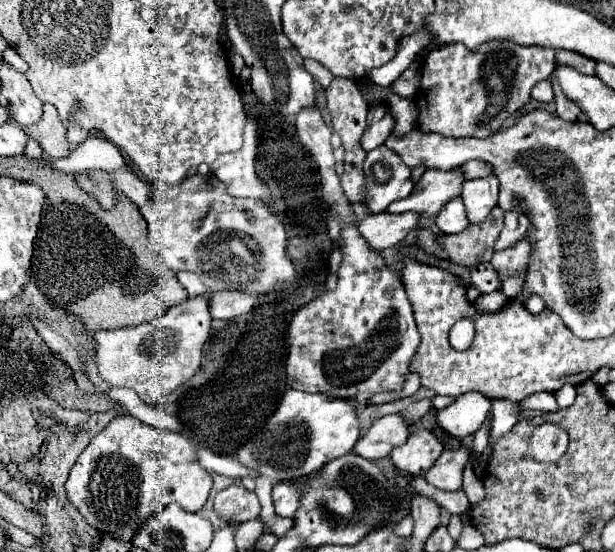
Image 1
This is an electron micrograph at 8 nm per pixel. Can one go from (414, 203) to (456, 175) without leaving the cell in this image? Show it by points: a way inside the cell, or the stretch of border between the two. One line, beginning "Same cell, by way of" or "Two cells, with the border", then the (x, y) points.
Same cell, by way of (452, 176)

